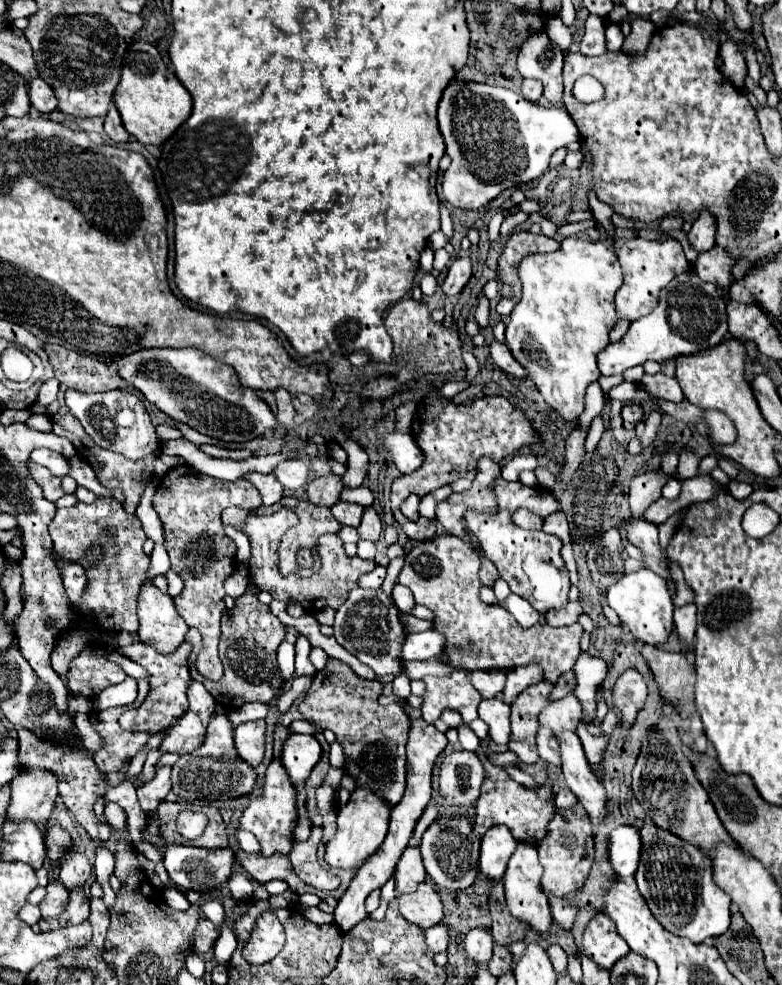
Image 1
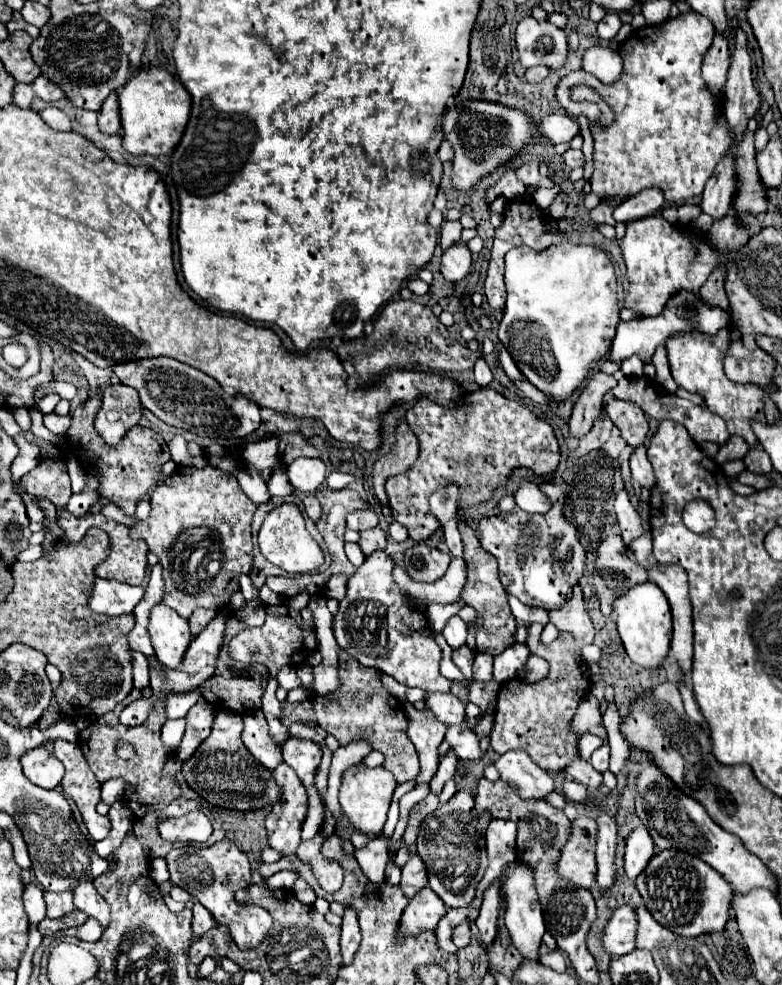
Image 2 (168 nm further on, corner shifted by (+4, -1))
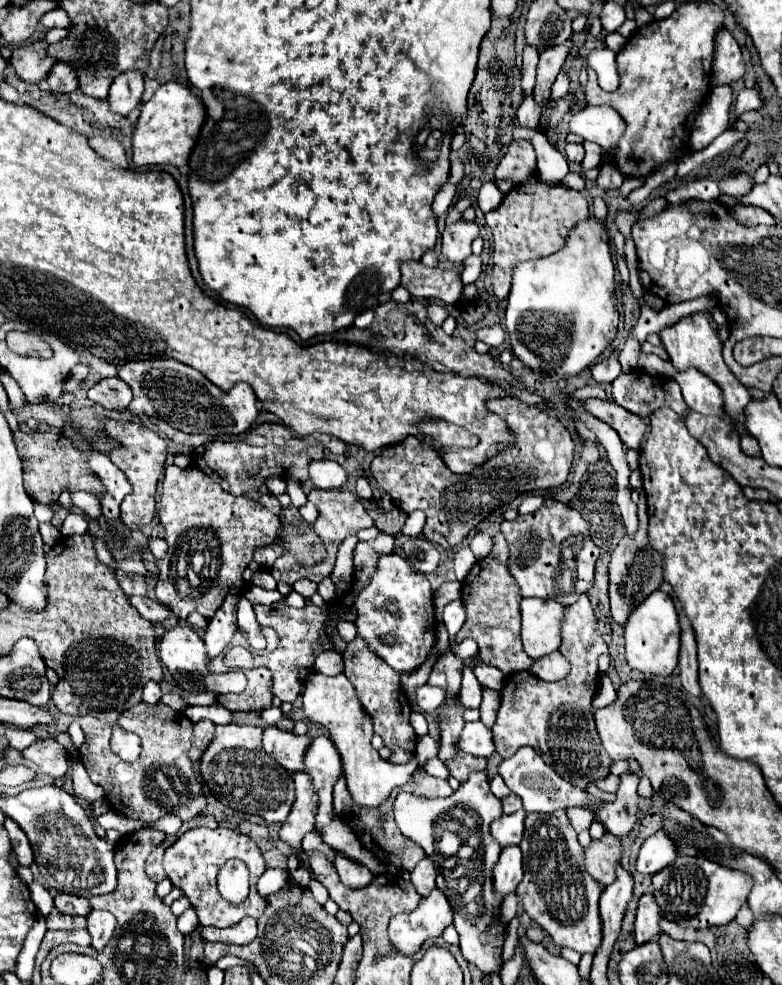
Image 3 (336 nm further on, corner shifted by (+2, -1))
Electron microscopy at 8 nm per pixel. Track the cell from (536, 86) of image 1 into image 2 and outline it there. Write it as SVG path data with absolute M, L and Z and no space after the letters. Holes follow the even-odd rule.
M531 67L531 69L525 71L525 79L527 79L529 85L541 83L547 75L549 75L549 69L547 69L547 67Z

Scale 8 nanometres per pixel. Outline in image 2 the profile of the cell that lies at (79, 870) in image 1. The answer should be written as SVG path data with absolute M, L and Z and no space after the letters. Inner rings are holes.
M79 881L77 887L73 887L73 901L75 907L85 911L89 917L99 919L103 929L109 925L109 905L103 901L103 897L93 887L93 881Z

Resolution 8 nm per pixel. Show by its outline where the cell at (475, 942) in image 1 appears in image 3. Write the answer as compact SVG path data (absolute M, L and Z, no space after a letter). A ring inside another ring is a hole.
M515 845L515 847L503 847L501 849L499 863L493 869L493 877L495 877L495 891L499 895L505 897L511 891L515 891L515 887L519 885L519 881L523 877L519 845Z

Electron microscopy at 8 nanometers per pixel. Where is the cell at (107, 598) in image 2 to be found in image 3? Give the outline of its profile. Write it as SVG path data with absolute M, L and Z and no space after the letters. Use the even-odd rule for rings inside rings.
M129 597L129 603L151 623L161 623L169 619L169 607L161 605L157 601L151 601L149 597Z

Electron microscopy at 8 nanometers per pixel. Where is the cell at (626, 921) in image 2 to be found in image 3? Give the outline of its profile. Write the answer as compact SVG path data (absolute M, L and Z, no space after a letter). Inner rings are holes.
M651 893L641 895L639 907L637 907L637 917L635 917L635 943L647 943L653 937L661 933L659 921L663 913L659 911L659 905L655 903L655 897Z

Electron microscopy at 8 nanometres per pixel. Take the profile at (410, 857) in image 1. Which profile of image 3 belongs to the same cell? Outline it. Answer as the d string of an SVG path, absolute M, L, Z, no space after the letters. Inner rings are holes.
M423 859L417 863L417 867L413 869L411 873L411 883L415 885L417 893L427 897L433 889L435 889L435 877L437 877L437 871L435 871L435 863L431 859Z

